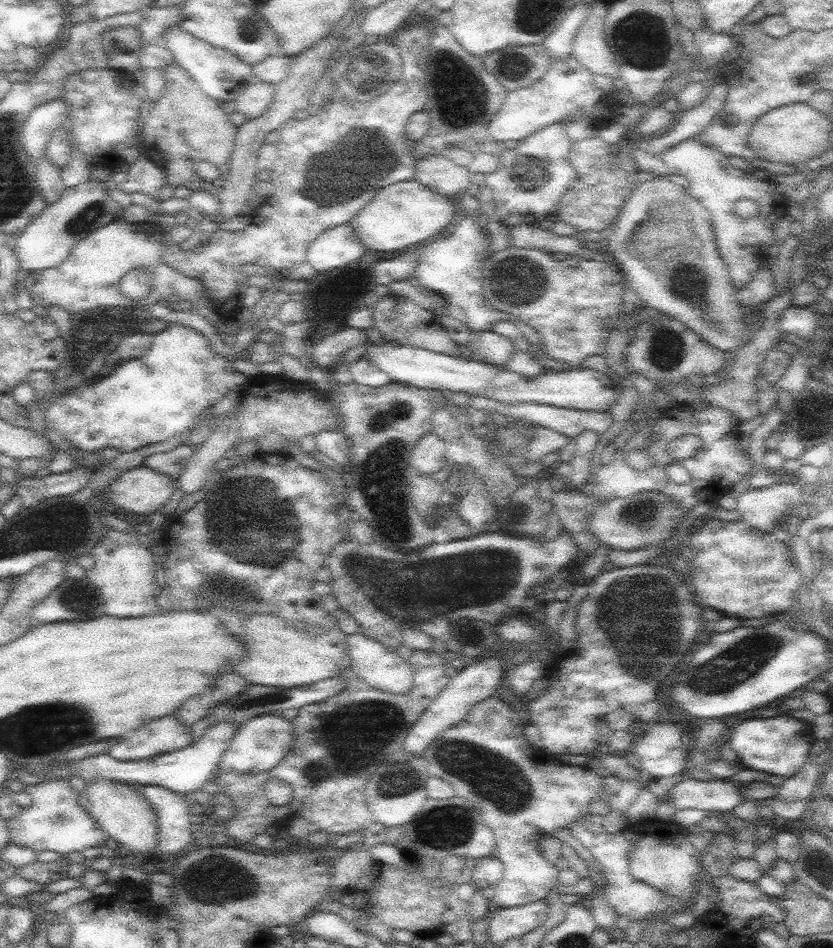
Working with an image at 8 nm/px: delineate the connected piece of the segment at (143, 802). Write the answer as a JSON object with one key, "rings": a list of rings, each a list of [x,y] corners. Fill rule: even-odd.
{"rings":[[[97,778],[89,783],[87,795],[92,805],[90,814],[95,818],[95,821],[104,832],[107,832],[117,843],[120,842],[122,844],[124,855],[127,855],[128,858],[136,855],[147,856],[156,850],[158,844],[159,816],[143,791],[134,789],[132,784],[122,784],[121,782],[113,782],[113,780]]]}

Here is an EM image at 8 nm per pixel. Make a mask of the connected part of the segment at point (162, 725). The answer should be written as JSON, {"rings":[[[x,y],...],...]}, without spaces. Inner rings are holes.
{"rings":[[[172,714],[140,726],[106,752],[119,761],[146,760],[190,746],[191,736],[191,728]]]}

